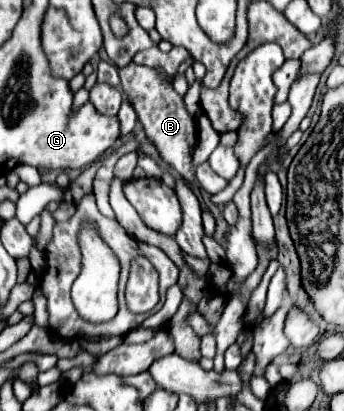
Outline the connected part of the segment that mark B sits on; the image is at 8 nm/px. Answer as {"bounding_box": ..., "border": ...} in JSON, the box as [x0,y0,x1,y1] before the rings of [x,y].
{"bounding_box":[118,62,198,184],"border":[[[130,62],[128,66],[118,68],[118,76],[120,76],[124,98],[136,110],[138,120],[144,126],[146,138],[156,146],[162,162],[166,162],[186,182],[196,184],[196,176],[192,170],[192,152],[198,142],[198,130],[196,130],[194,116],[190,116],[184,106],[184,98],[172,88],[170,80],[166,80],[164,76],[158,76],[154,68]]]}

